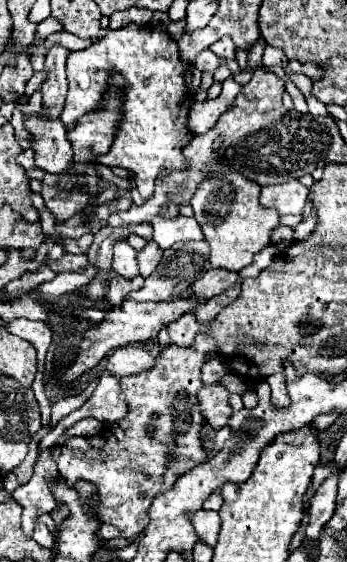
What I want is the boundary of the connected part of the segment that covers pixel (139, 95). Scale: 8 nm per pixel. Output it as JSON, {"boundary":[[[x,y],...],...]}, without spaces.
{"boundary":[[[133,22],[119,30],[109,30],[99,42],[85,50],[75,50],[67,58],[69,92],[61,112],[61,122],[65,124],[67,132],[77,124],[81,114],[101,108],[109,88],[109,78],[113,74],[123,76],[123,110],[111,150],[95,160],[105,166],[121,166],[129,170],[131,176],[139,180],[141,198],[149,198],[153,194],[155,178],[159,176],[161,168],[183,170],[189,166],[181,156],[181,148],[189,142],[187,112],[193,102],[189,100],[189,104],[185,104],[189,98],[183,80],[185,68],[187,66],[181,62],[177,52],[177,42],[167,34],[167,30],[159,26],[151,26],[149,30],[147,26],[137,26]]]}

